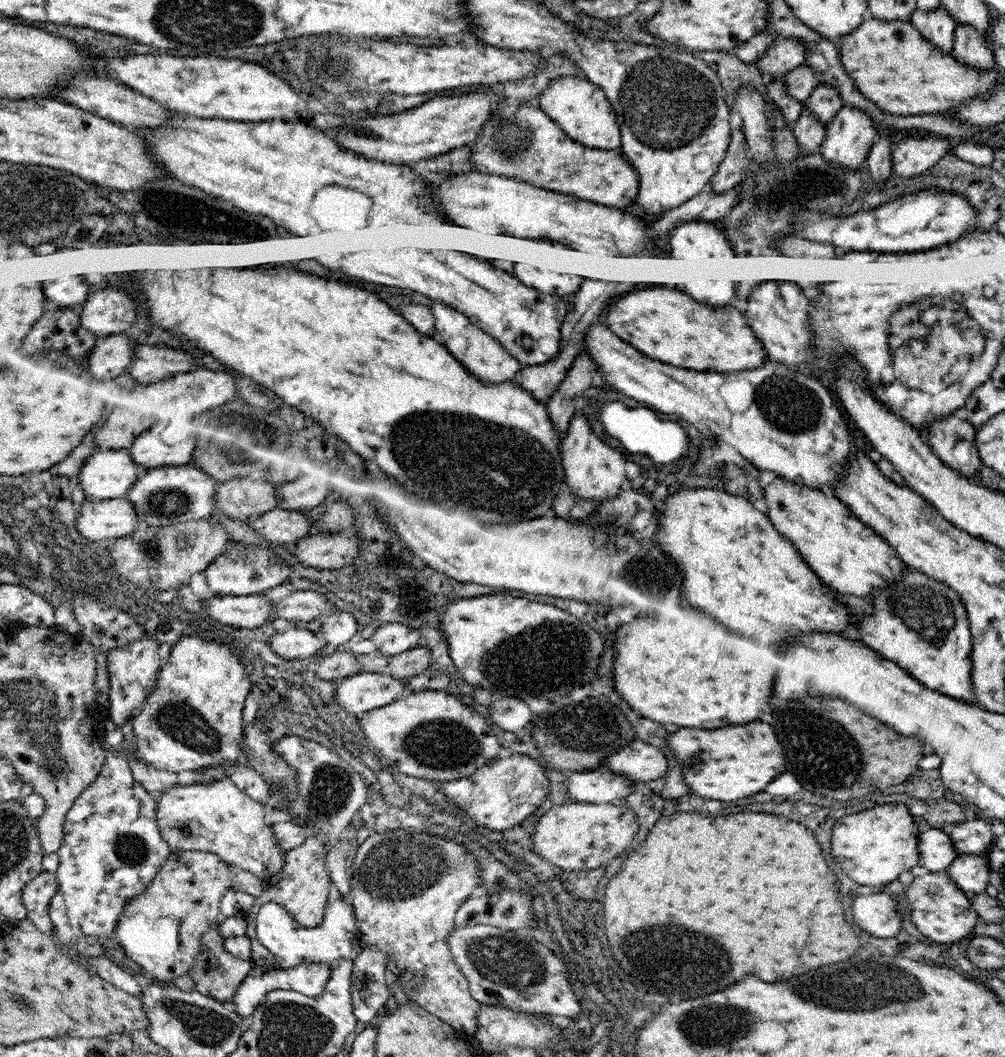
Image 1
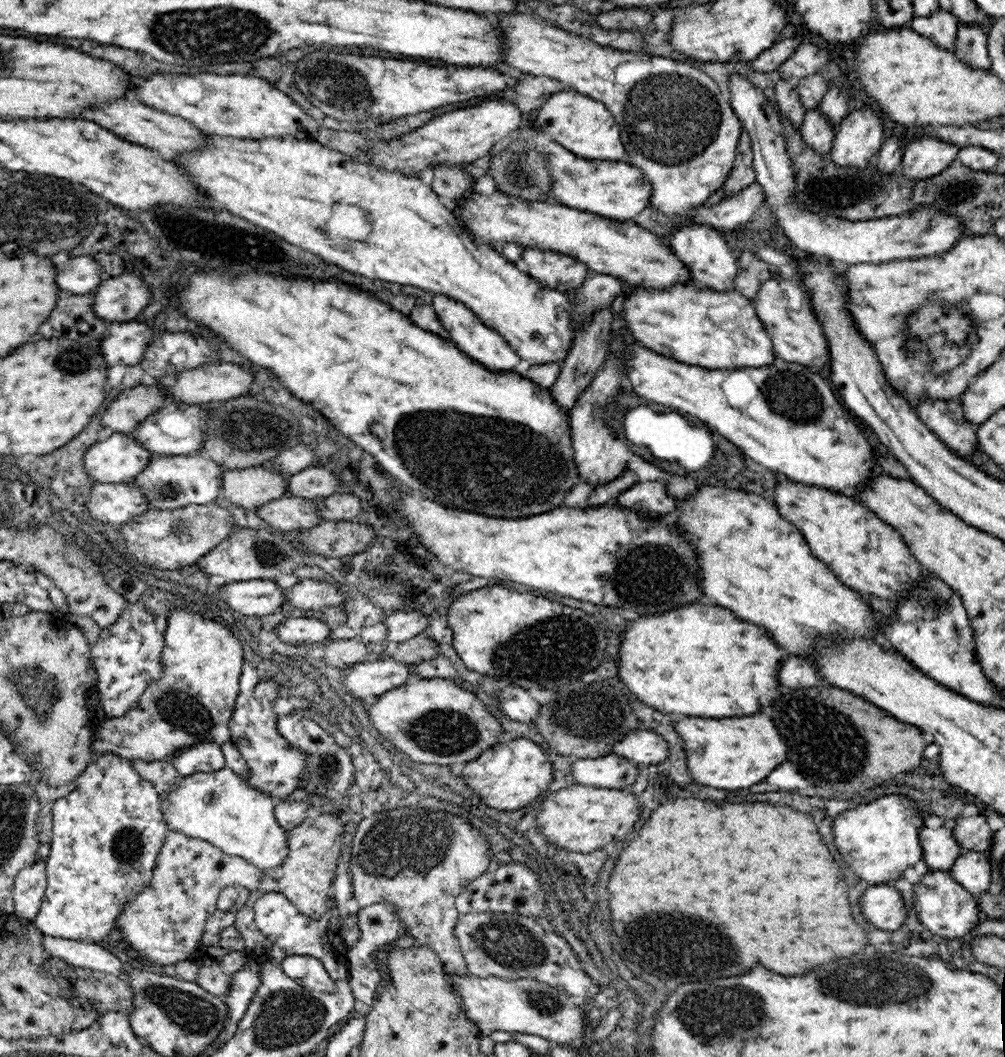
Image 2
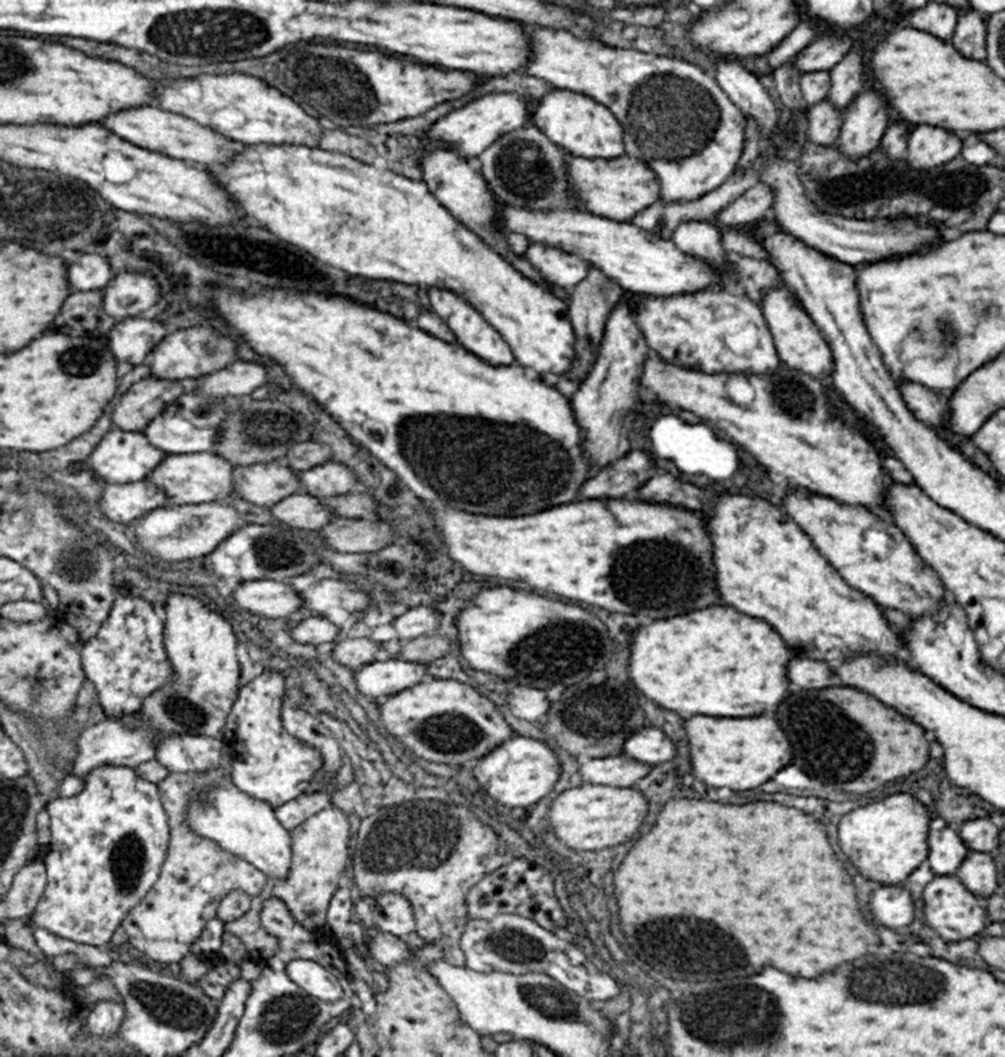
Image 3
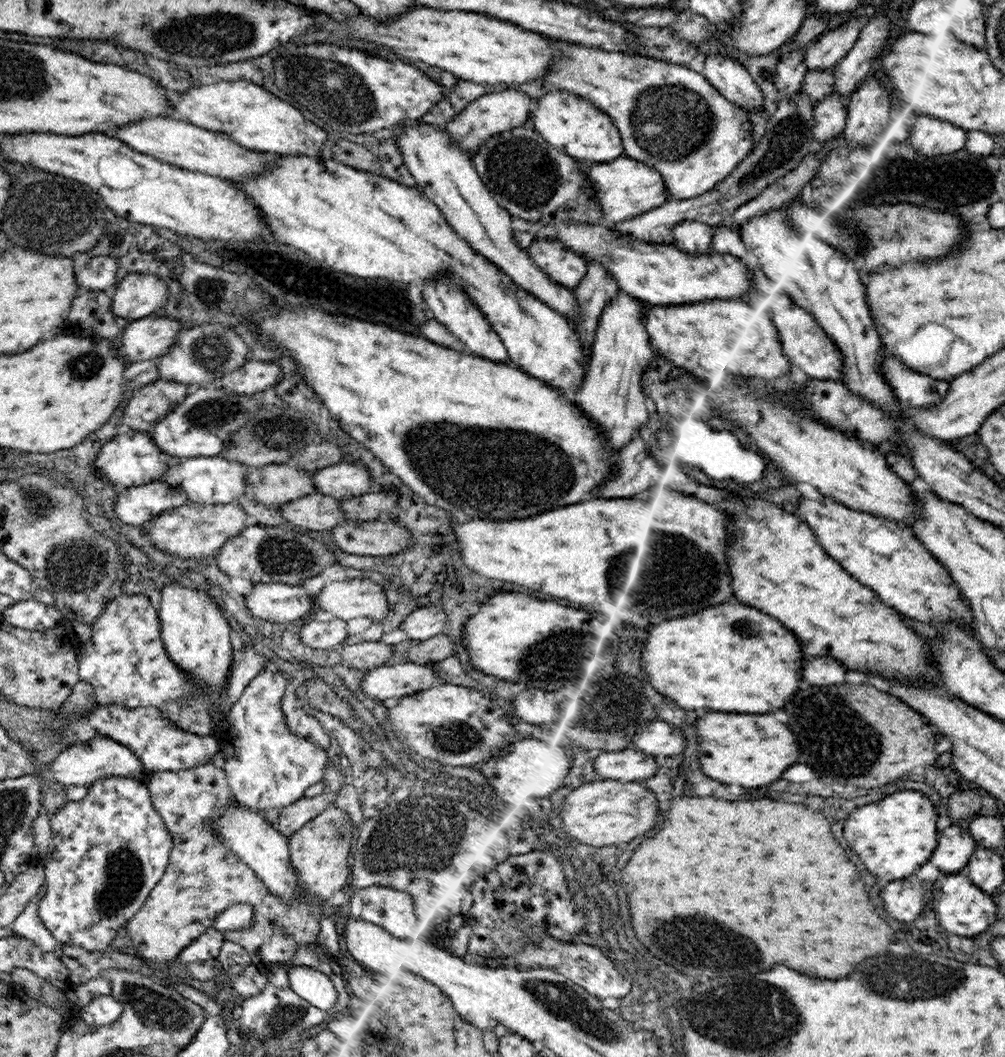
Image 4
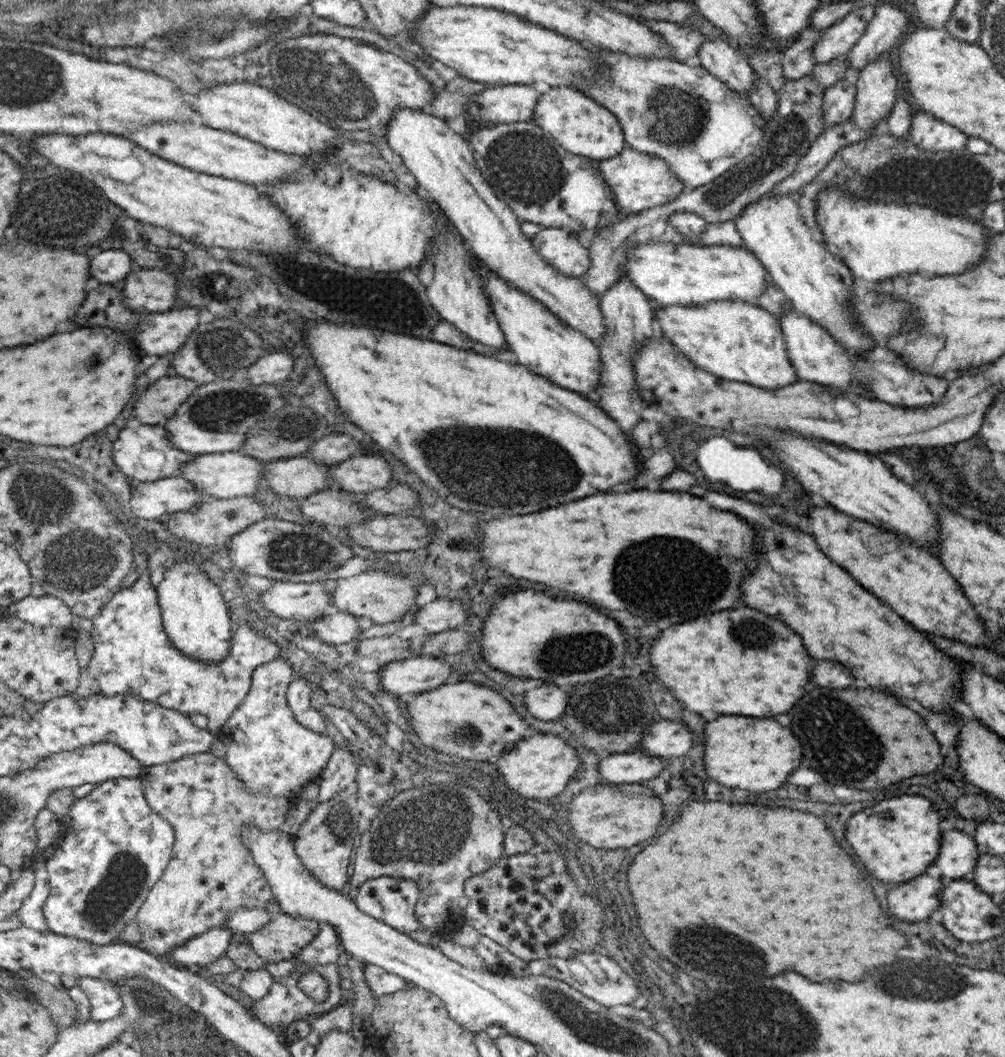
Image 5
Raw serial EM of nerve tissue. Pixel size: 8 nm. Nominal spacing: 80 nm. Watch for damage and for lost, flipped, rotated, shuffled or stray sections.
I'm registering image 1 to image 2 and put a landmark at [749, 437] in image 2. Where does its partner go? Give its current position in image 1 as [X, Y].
[745, 443]

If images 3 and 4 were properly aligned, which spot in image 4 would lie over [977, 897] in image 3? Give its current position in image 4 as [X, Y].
[979, 893]

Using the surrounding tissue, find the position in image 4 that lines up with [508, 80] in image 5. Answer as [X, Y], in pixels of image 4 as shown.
[506, 84]

